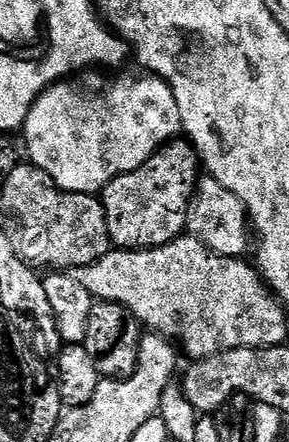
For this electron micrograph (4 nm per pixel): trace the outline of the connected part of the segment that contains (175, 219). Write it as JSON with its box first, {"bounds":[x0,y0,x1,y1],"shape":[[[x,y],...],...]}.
{"bounds":[100,139,202,249],"shape":[[[174,139],[135,171],[119,175],[100,194],[110,242],[119,249],[154,249],[182,236],[202,173],[196,149],[188,140]]]}

